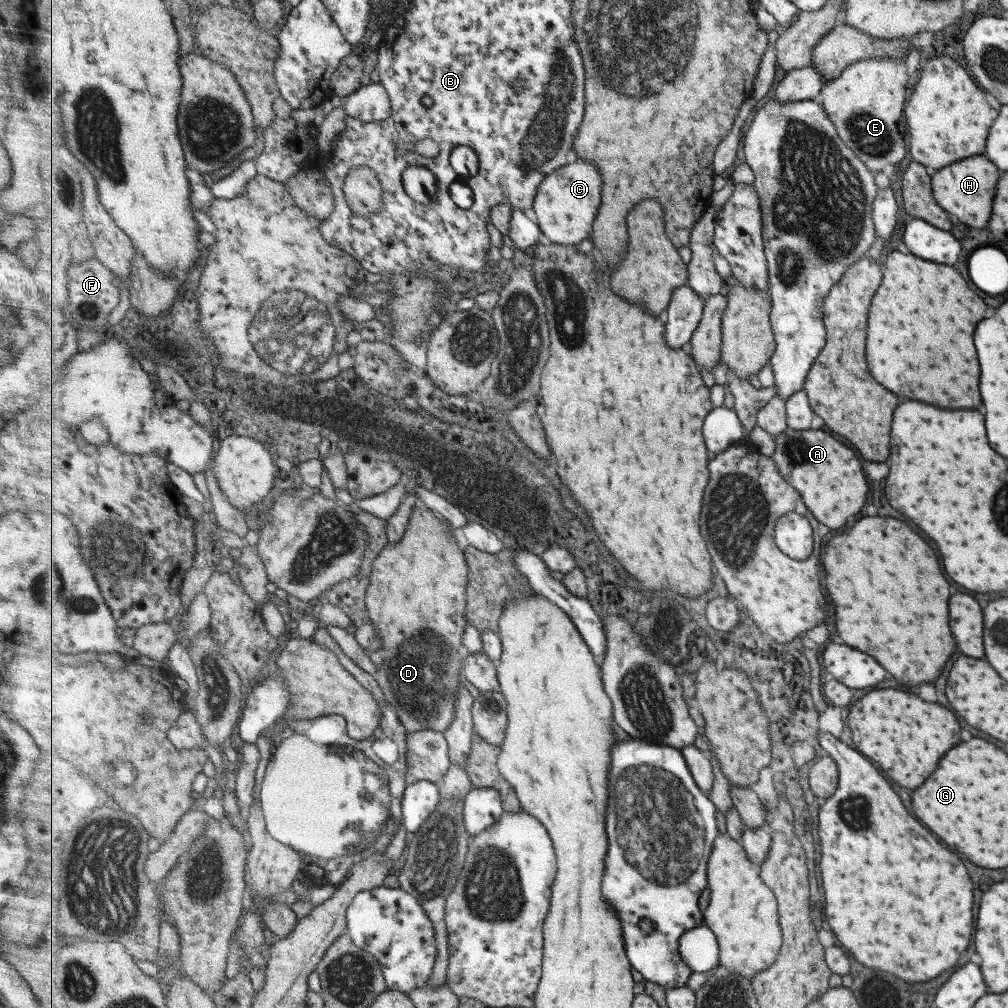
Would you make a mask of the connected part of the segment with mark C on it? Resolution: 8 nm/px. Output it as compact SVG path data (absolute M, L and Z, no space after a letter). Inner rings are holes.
M572 155L567 166L549 174L533 203L535 220L545 236L545 241L560 245L581 245L588 240L593 234L593 226L600 212L601 193L601 170L589 160L581 160Z

